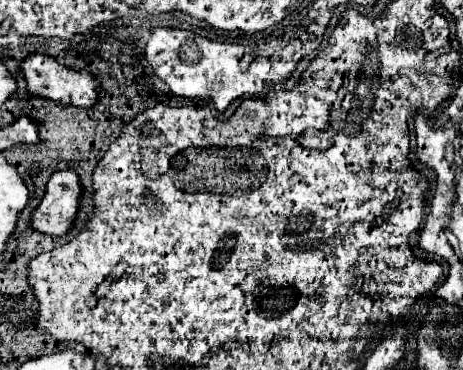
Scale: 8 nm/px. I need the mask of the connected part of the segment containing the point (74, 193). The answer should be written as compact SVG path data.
M70 170L54 172L46 184L40 204L30 216L34 230L52 238L62 236L70 230L74 216L80 206L80 184L78 174Z

